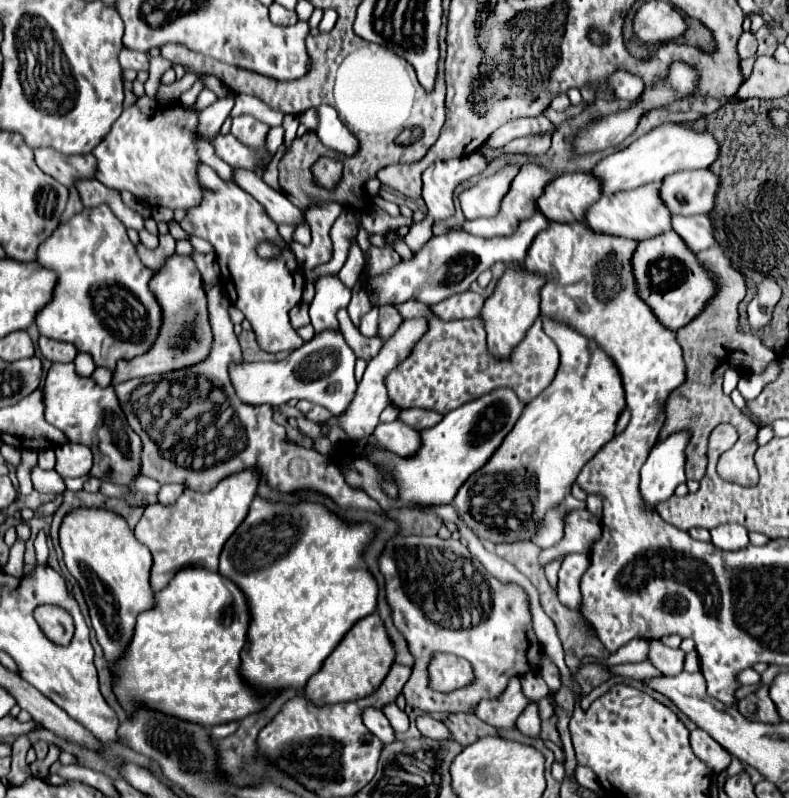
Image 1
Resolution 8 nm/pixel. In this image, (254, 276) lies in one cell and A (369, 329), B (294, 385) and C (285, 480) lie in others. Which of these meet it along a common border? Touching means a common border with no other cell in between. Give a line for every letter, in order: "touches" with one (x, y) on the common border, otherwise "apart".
A: apart
B: touches (296, 348)
C: touches (225, 293)

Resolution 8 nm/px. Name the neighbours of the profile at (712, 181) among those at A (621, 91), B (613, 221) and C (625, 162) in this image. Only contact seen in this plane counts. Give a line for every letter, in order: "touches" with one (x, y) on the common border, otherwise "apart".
A: apart
B: touches (663, 199)
C: touches (684, 170)

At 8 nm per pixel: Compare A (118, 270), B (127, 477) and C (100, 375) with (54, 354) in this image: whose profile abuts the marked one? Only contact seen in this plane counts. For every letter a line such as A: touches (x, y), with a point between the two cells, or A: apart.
A: touches (60, 340)
B: touches (63, 362)
C: apart

